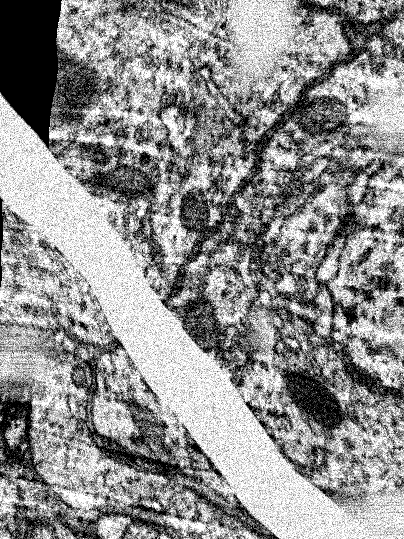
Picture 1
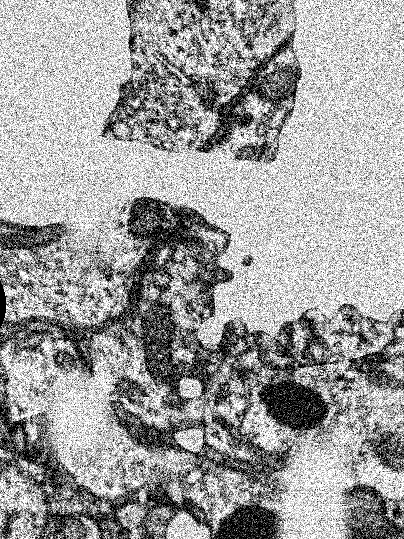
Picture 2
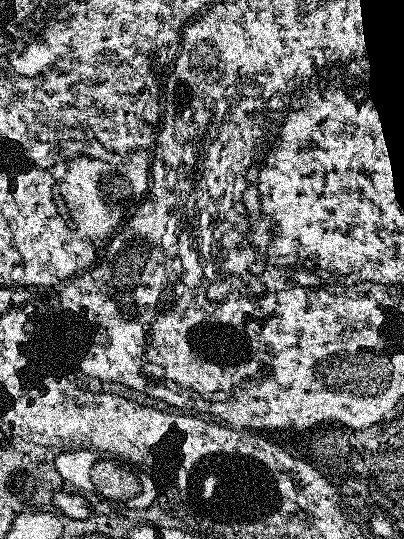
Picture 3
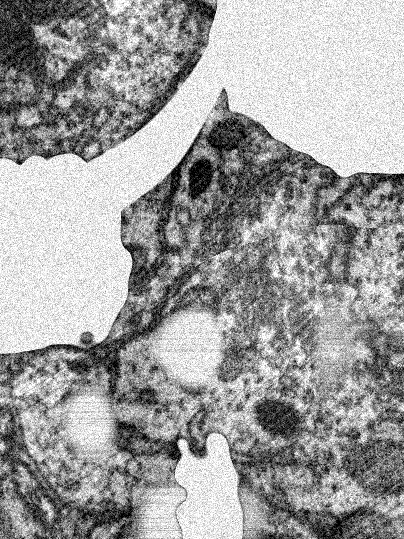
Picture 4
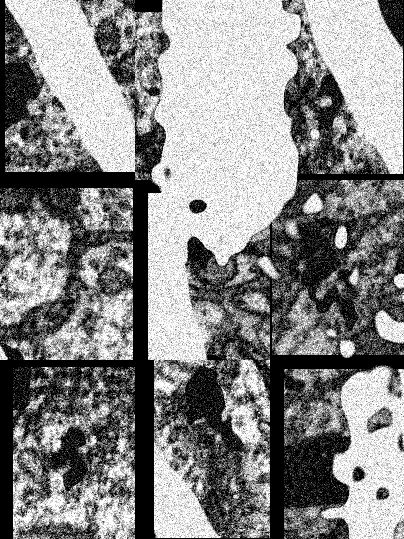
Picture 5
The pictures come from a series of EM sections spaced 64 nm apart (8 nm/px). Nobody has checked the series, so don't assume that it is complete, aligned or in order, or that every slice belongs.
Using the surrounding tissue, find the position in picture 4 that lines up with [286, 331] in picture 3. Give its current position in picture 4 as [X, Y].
[337, 413]

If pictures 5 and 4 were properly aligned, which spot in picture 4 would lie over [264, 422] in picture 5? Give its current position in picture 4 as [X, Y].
[188, 199]

